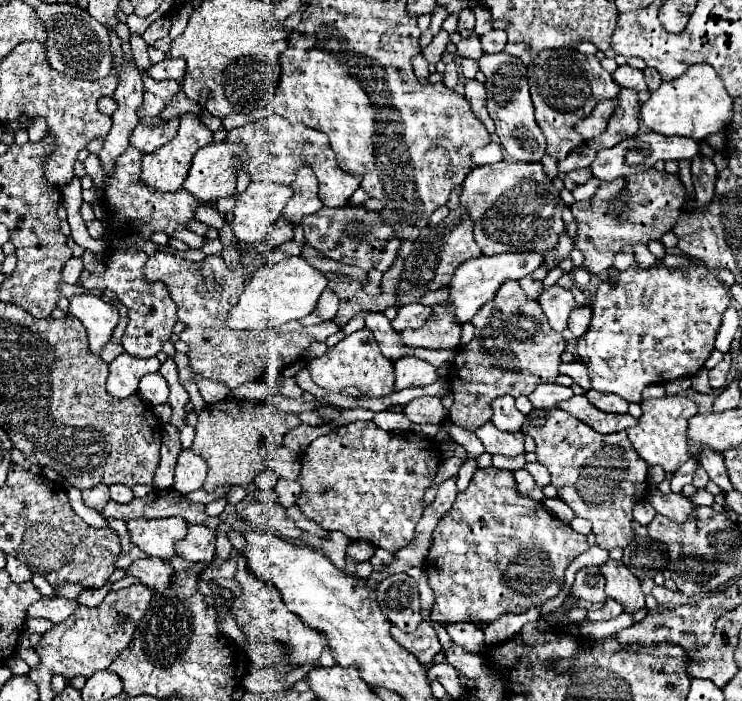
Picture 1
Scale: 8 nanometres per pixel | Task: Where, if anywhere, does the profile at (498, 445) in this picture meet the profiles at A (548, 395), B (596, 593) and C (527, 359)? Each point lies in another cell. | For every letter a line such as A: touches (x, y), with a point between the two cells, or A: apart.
A: apart
B: apart
C: touches (483, 425)

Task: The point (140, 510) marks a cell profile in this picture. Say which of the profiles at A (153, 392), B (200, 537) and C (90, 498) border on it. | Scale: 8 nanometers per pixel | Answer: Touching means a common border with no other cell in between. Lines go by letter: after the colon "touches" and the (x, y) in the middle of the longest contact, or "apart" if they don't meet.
A: apart
B: touches (204, 525)
C: touches (104, 506)

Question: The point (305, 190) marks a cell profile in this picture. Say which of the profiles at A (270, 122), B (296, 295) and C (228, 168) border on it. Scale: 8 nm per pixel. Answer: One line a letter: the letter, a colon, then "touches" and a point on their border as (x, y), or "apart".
A: touches (315, 178)
B: apart
C: apart

